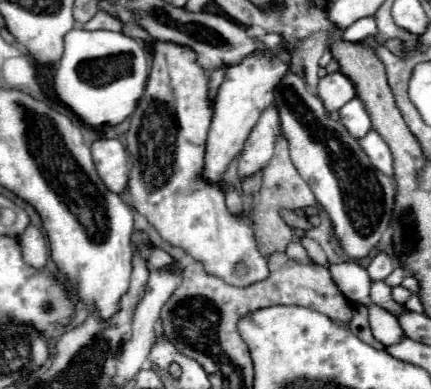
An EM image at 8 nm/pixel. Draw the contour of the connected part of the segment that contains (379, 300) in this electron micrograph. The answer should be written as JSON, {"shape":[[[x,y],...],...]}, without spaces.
{"shape":[[[378,280],[378,282],[372,282],[370,298],[372,298],[372,302],[374,302],[374,304],[378,304],[378,306],[384,306],[388,312],[392,312],[392,314],[396,314],[396,316],[400,316],[400,314],[404,314],[404,312],[406,312],[406,306],[404,306],[404,304],[398,304],[398,302],[394,302],[390,286],[388,286],[386,282],[382,282],[382,280]]]}

